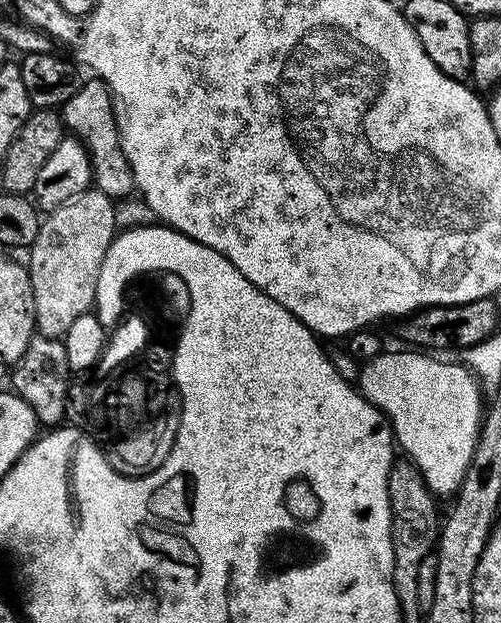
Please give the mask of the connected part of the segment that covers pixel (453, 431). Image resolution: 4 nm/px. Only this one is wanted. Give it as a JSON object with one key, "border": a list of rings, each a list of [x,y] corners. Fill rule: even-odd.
{"border":[[[383,350],[378,356],[365,361],[361,365],[357,389],[364,399],[372,402],[390,421],[390,429],[399,449],[404,451],[405,459],[414,463],[420,471],[424,482],[435,497],[453,497],[457,493],[460,482],[472,462],[472,454],[476,450],[478,434],[482,431],[484,415],[483,389],[473,372],[465,363],[449,364],[446,360],[433,360],[433,355],[422,350],[406,350],[410,352],[390,352]]]}

